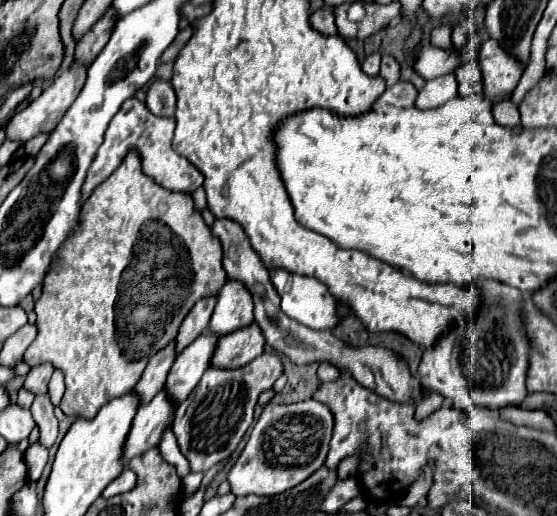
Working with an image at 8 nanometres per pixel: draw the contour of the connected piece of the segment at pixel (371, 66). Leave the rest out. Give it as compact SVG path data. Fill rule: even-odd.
M371 53L365 57L365 61L361 63L361 69L367 73L367 75L377 75L379 73L379 61L381 61L381 55L379 53Z

